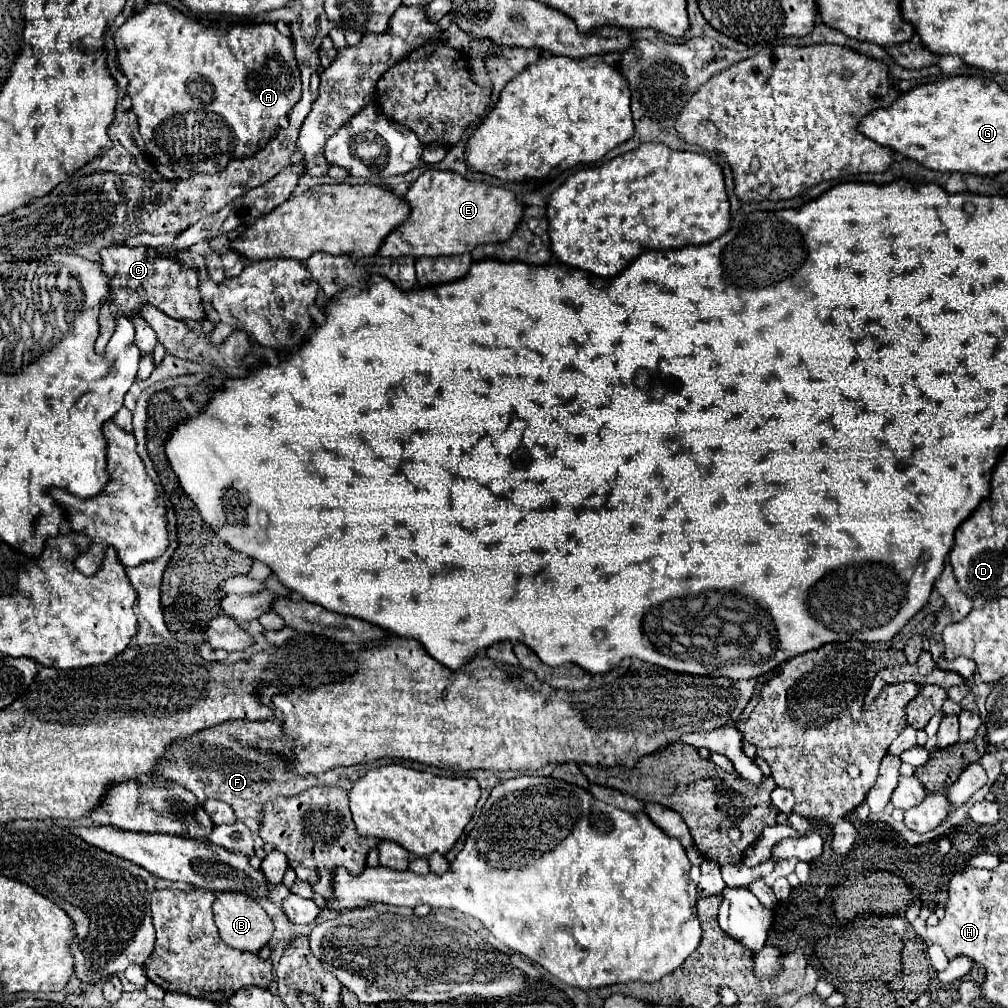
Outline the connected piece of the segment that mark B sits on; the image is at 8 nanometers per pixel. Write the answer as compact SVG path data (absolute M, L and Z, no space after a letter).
M236 892L216 894L212 910L214 910L216 926L220 930L220 938L228 946L232 946L236 950L242 950L242 952L258 954L260 948L270 942L272 932L274 932L274 924L272 924L272 920L268 918L268 914L262 910L262 906L256 900L252 900L252 898L244 896L244 894L236 894Z

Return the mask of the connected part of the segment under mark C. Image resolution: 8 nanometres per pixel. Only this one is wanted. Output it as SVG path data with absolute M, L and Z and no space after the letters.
M112 244L104 250L100 250L100 262L104 268L104 274L108 276L110 286L110 304L104 304L100 308L100 336L96 340L96 350L104 352L112 332L114 332L114 318L120 314L136 312L138 304L152 304L158 310L166 312L168 316L176 320L202 320L204 308L202 298L198 290L198 274L196 268L186 268L182 262L174 256L160 256L150 246L120 246Z

